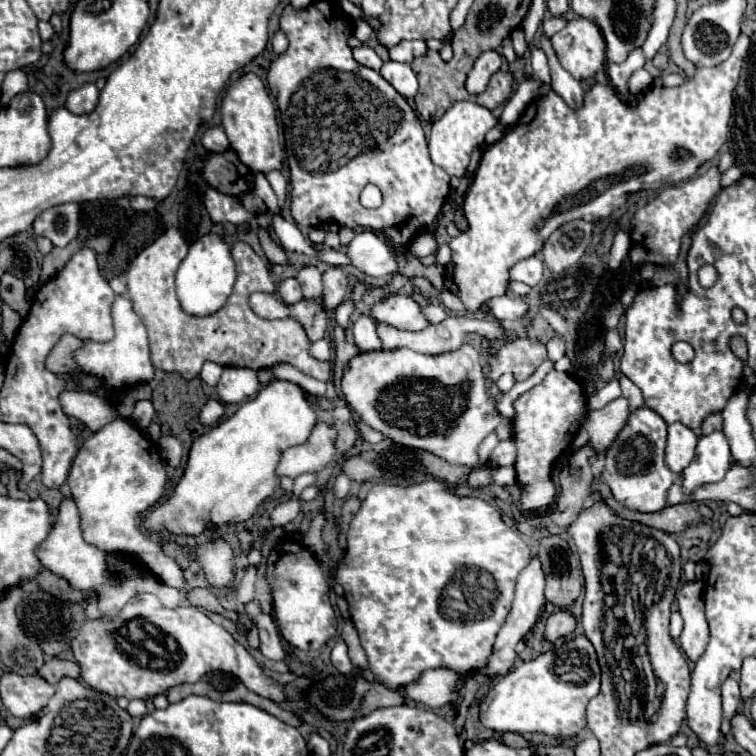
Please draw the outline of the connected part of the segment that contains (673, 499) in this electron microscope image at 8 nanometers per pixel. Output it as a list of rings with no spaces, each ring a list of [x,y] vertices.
[[[673,484],[673,486],[669,488],[669,494],[667,494],[667,506],[675,506],[675,504],[681,504],[681,502],[685,502],[685,500],[687,500],[687,496],[681,492],[679,484]]]

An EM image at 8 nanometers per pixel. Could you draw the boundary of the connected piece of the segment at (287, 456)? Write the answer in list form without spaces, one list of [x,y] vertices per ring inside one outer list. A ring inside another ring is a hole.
[[[315,424],[309,440],[305,444],[293,446],[281,454],[277,474],[297,478],[303,472],[321,472],[337,454],[335,448],[337,430],[327,424]]]

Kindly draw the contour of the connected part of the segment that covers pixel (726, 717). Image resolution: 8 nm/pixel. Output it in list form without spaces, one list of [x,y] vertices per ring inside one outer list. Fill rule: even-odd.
[[[727,678],[723,684],[722,710],[723,720],[721,723],[721,732],[725,735],[730,732],[730,719],[739,706],[739,684],[733,678]]]

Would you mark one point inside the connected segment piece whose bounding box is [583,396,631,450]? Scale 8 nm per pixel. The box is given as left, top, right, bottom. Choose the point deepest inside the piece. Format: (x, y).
(603, 425)

